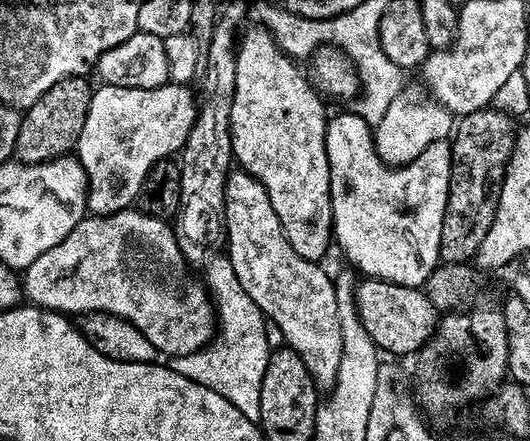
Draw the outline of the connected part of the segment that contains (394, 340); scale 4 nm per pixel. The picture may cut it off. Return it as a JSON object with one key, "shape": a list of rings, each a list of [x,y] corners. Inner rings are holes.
{"shape":[[[365,278],[357,287],[355,299],[363,330],[367,330],[367,334],[382,353],[394,352],[397,356],[405,356],[408,352],[420,352],[422,346],[433,337],[433,329],[439,323],[437,309],[426,298],[421,288]]]}

